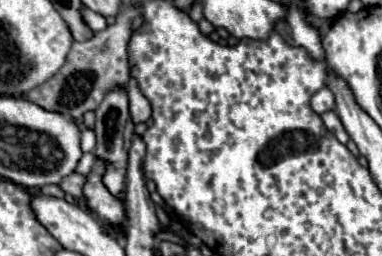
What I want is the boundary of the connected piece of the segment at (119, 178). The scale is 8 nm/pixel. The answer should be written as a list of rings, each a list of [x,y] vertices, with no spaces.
[[[116,85],[110,93],[106,93],[106,97],[102,99],[94,115],[96,115],[96,129],[94,129],[96,131],[96,155],[102,155],[102,159],[110,159],[110,163],[118,163],[118,167],[122,167],[122,171],[110,171],[110,175],[106,175],[106,187],[110,187],[110,191],[122,191],[124,195],[126,151],[130,149],[130,135],[134,133],[134,121],[128,111],[126,89],[122,85]]]

